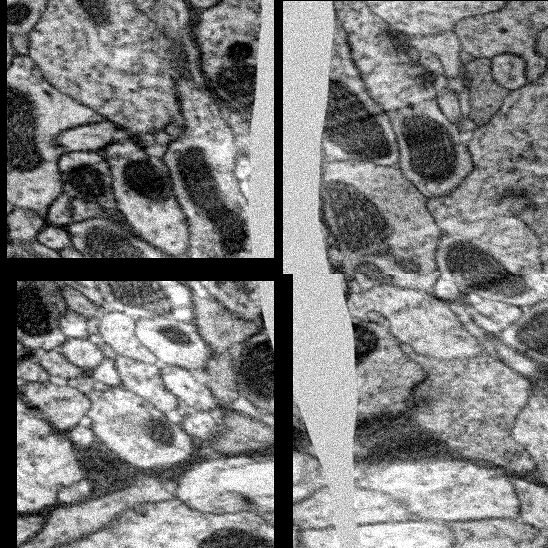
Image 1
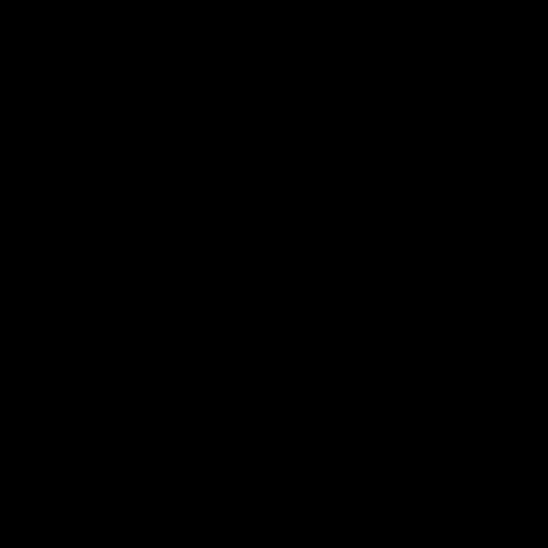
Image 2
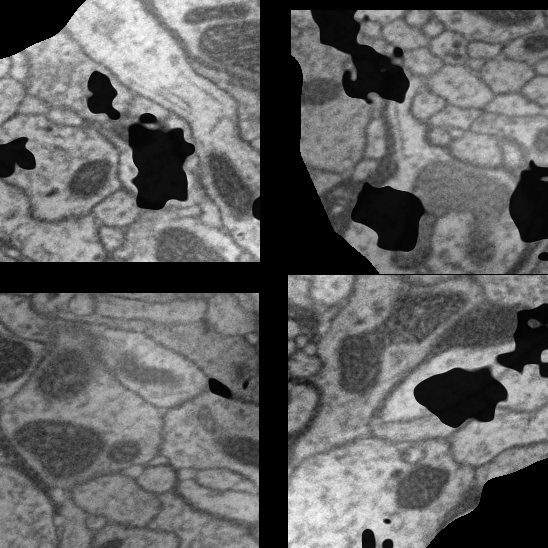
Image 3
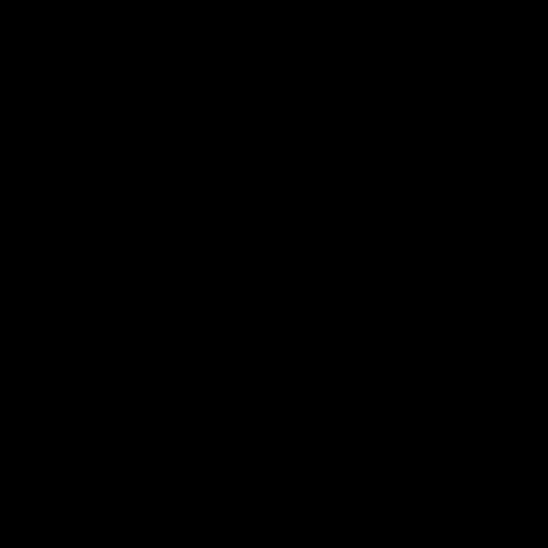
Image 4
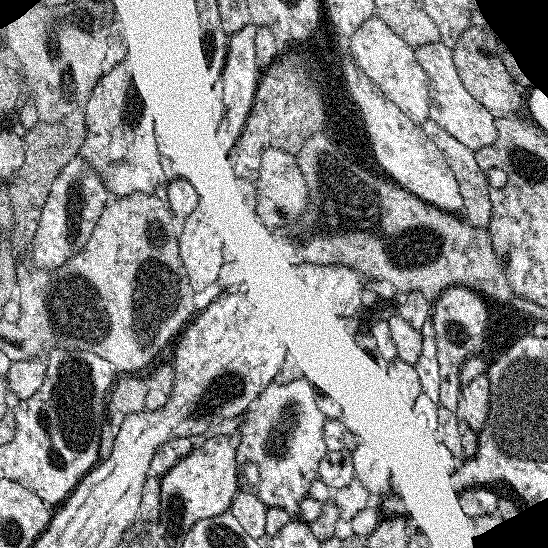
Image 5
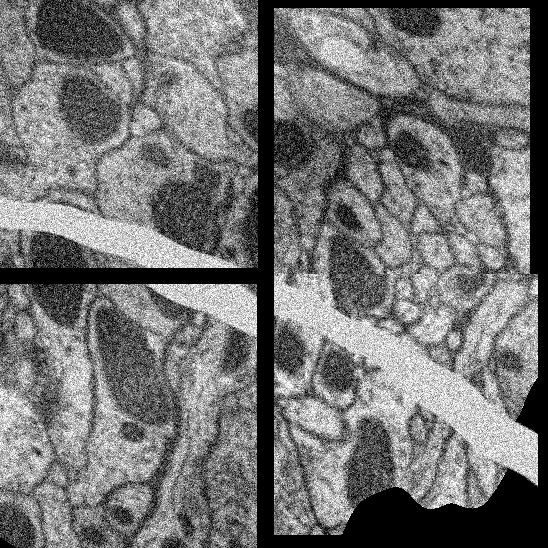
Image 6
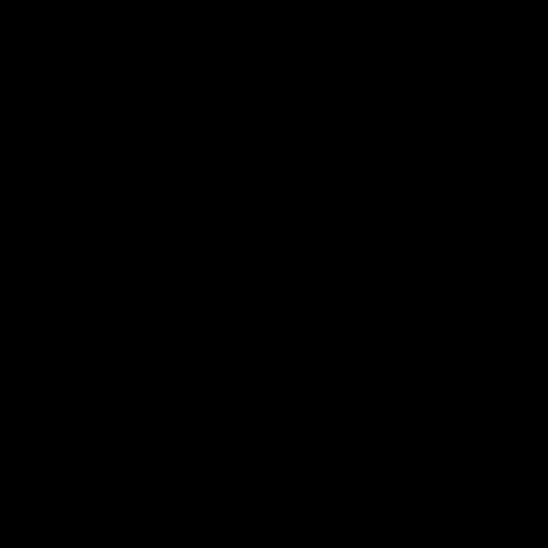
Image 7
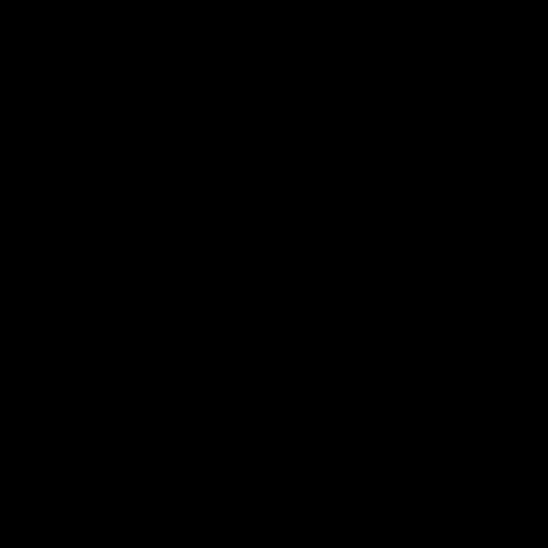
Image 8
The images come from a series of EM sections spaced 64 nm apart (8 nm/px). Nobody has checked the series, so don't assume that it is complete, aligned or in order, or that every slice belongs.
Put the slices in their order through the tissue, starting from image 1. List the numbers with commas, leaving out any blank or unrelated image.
1, 6, 3, 5

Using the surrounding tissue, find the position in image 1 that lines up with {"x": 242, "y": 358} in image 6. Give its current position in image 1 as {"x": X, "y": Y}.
{"x": 185, "y": 171}

